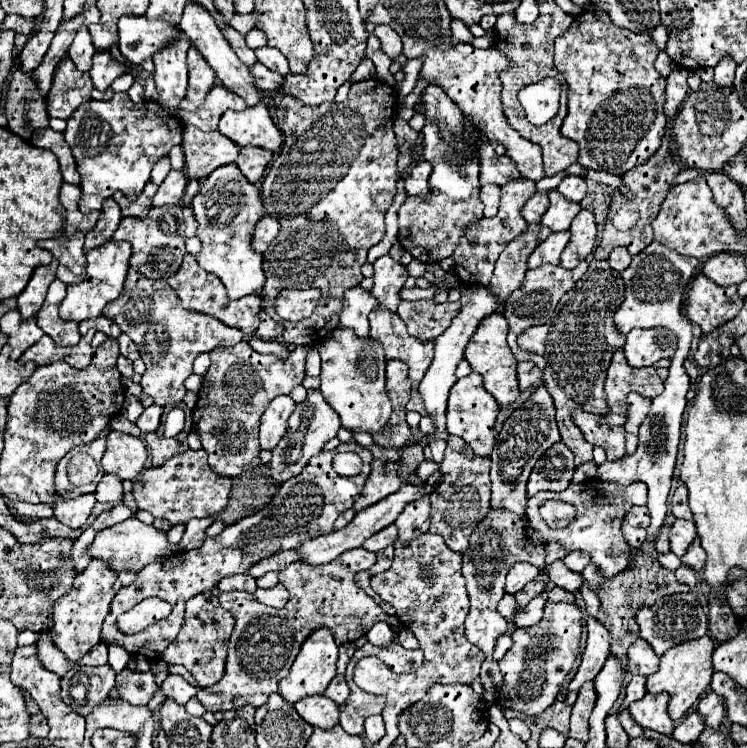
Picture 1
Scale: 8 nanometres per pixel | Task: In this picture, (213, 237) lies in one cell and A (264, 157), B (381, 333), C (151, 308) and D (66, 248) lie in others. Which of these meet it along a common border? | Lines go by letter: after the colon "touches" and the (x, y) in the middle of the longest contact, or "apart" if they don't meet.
A: touches (244, 175)
B: apart
C: apart
D: apart

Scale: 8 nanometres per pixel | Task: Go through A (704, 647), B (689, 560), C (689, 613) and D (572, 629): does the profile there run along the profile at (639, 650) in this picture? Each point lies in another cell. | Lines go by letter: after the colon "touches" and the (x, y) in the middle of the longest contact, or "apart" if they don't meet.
A: touches (657, 668)
B: apart
C: touches (650, 646)
D: apart

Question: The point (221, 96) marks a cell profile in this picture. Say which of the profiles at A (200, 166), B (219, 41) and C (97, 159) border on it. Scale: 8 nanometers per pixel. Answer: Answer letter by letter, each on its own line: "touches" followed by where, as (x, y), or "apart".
A: touches (199, 128)
B: touches (233, 92)
C: touches (179, 120)

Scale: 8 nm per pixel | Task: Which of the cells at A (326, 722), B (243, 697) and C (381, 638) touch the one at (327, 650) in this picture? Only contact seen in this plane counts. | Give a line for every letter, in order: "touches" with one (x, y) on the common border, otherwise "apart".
A: touches (308, 696)
B: touches (300, 649)
C: apart

